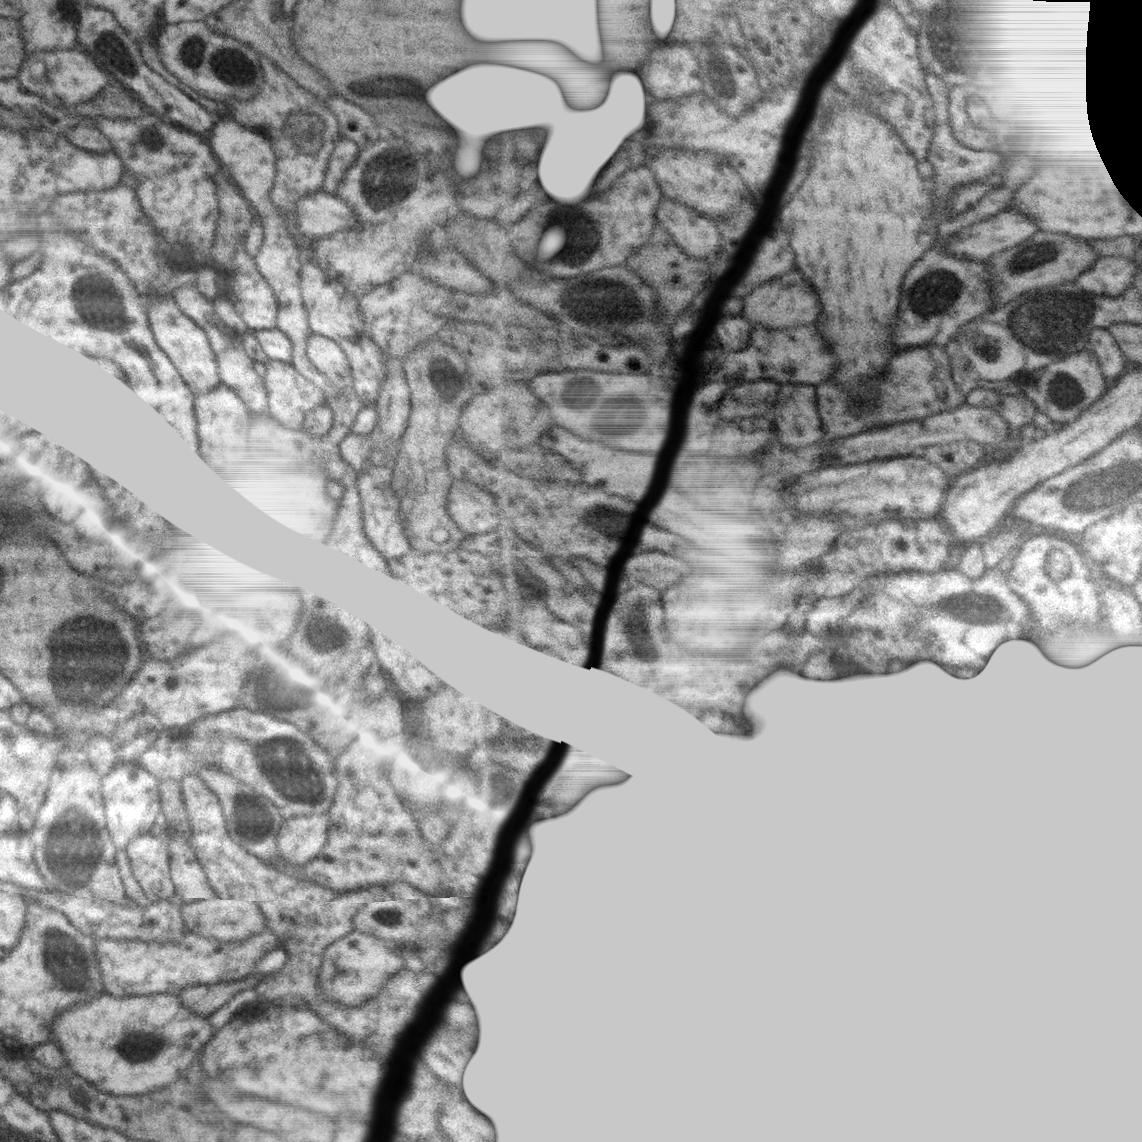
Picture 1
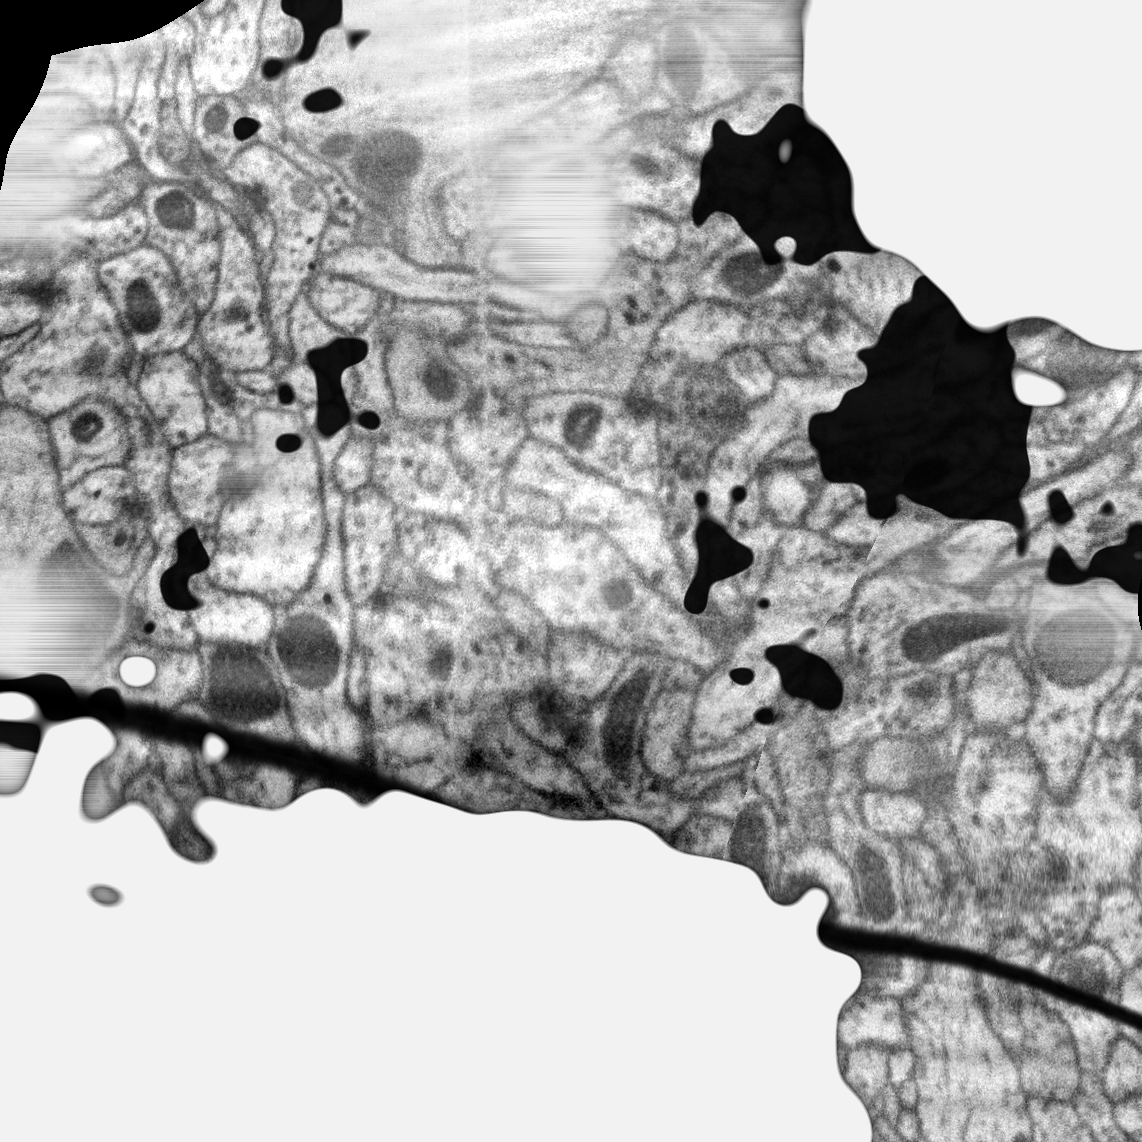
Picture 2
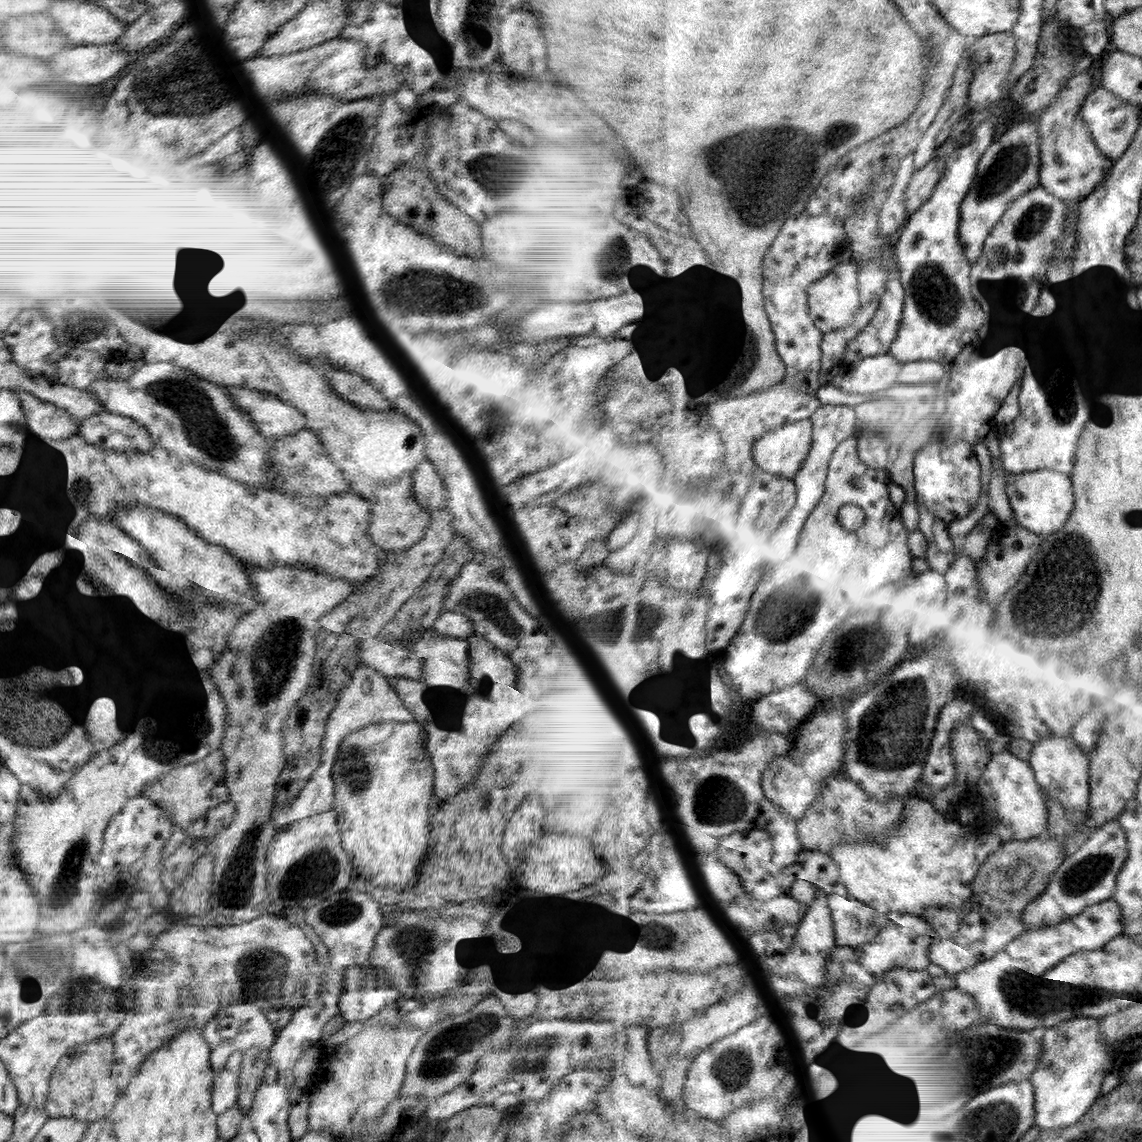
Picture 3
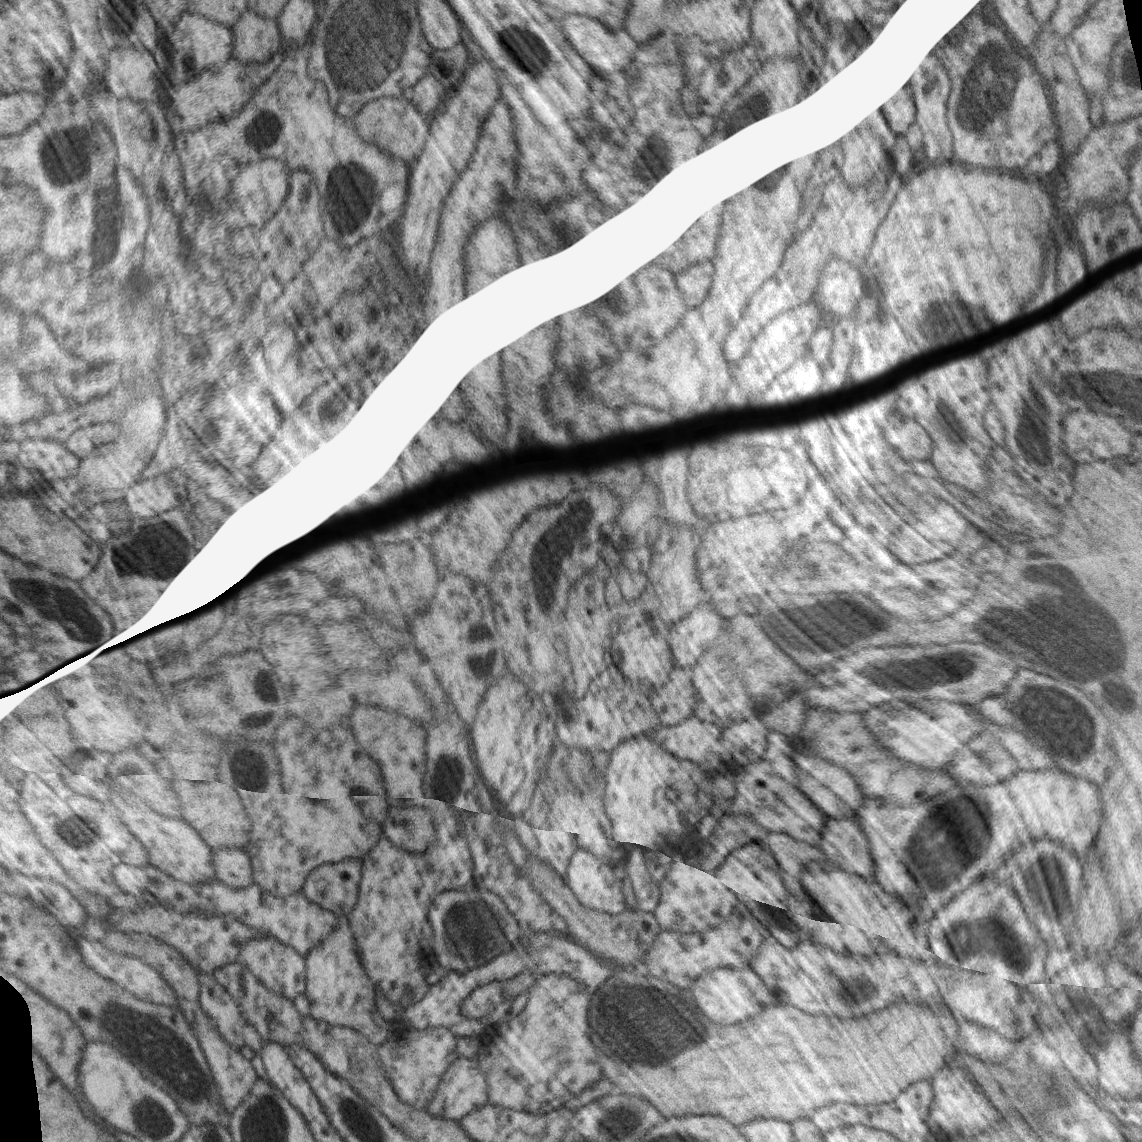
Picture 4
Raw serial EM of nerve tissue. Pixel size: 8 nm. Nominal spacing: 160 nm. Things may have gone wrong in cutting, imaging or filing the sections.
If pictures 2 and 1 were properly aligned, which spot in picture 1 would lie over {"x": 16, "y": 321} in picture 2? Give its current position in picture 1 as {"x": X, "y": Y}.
{"x": 8, "y": 254}

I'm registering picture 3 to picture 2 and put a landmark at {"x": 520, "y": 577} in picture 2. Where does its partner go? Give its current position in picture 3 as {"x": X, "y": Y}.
{"x": 592, "y": 549}

